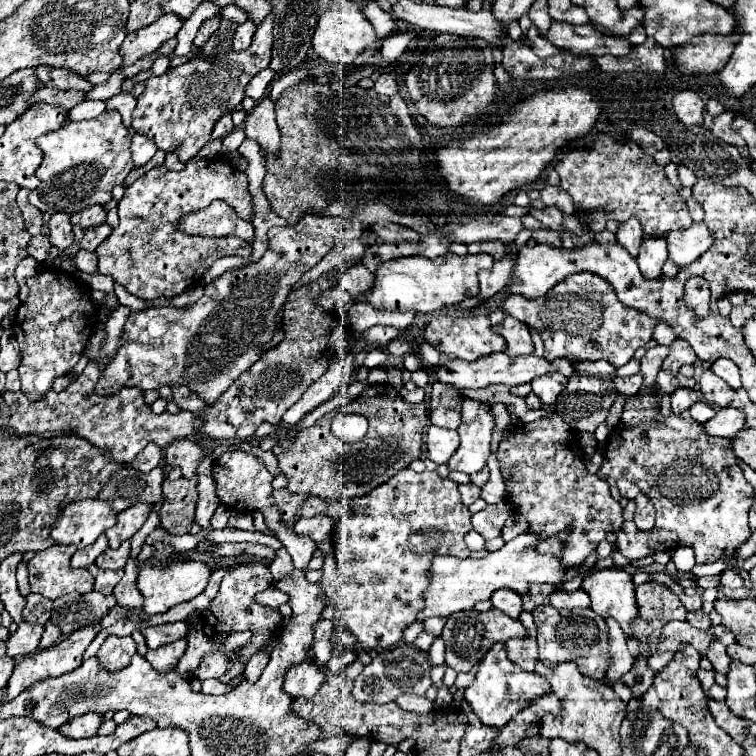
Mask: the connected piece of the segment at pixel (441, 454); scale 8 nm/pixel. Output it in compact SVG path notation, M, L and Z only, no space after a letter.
M435 425L429 427L429 431L427 431L427 457L431 461L435 461L437 465L447 463L457 447L459 447L457 431L435 427Z

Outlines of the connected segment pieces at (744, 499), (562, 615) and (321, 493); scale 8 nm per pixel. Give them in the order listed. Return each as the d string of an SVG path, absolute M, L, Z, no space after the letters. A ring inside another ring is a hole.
M655 385L647 395L627 399L621 423L605 443L603 465L597 471L601 479L625 477L635 483L657 509L657 523L649 531L633 525L635 511L625 511L623 529L617 533L617 547L627 559L643 559L657 551L691 547L697 565L713 563L721 551L735 553L751 535L747 513L753 505L755 491L743 477L733 453L723 447L729 441L707 437L688 411L663 417L651 399L653 389Z
M553 605L535 607L531 613L537 625L541 661L553 661L553 665L557 665L559 661L575 661L579 671L591 679L603 679L607 675L611 655L609 627L603 617L599 617L593 609L555 609Z
M371 387L371 397L357 397L357 401L351 401L345 409L337 409L333 413L323 415L313 427L303 429L295 441L295 445L279 455L279 469L281 473L289 479L287 489L291 493L303 493L303 495L315 495L315 497L327 497L327 499L353 499L353 497L363 497L367 493L371 493L375 487L379 487L381 483L385 483L389 477L393 477L397 471L405 469L413 459L419 459L421 455L421 443L423 443L423 429L427 425L427 407L425 403L419 405L411 405L405 403L399 395L399 391L395 387L379 387L379 391L373 391ZM351 409L353 413L361 413L367 417L369 421L369 433L365 435L365 439L357 441L357 443L343 443L339 437L335 437L331 433L331 421L337 413Z

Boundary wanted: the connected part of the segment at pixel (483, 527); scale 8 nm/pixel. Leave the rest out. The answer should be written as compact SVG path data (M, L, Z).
M505 501L495 503L495 505L487 505L483 511L473 515L473 529L483 535L487 541L495 539L501 535L503 523L505 519L511 515L511 509Z

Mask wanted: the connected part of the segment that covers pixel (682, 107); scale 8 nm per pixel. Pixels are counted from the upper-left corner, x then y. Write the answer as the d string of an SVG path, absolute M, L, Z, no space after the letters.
M691 89L673 93L673 113L685 125L703 125L703 101Z

